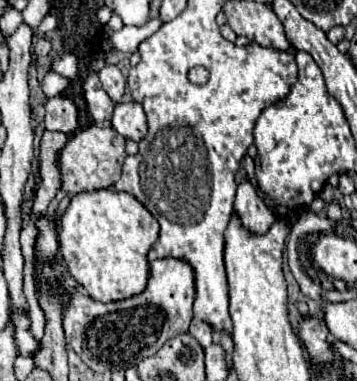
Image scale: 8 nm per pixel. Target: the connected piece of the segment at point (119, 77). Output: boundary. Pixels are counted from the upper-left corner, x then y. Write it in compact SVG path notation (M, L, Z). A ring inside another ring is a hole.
M107 64L107 66L103 66L97 74L99 74L99 80L101 80L105 92L107 92L115 102L121 102L121 96L123 96L123 92L125 92L125 76L119 72L119 68Z

